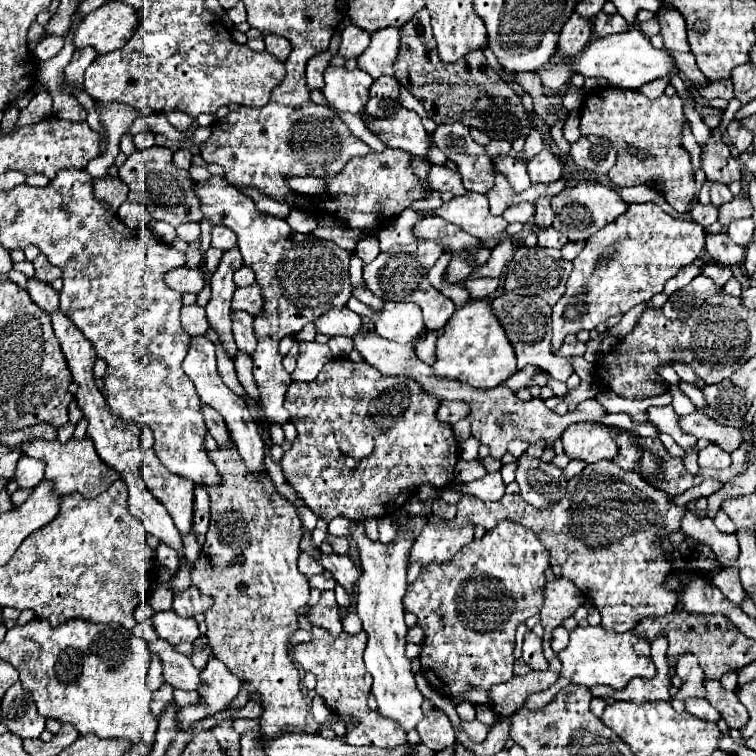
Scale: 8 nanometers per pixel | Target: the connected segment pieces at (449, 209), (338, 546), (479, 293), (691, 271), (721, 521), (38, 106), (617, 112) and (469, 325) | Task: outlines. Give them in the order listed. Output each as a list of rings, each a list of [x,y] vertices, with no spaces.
[[[471,192],[469,196],[457,196],[451,198],[449,202],[443,202],[443,206],[433,214],[441,216],[451,224],[457,224],[467,234],[483,242],[499,238],[507,228],[507,220],[503,216],[493,216],[489,212],[487,198],[475,192]]]
[[[327,536],[325,538],[329,544],[331,544],[331,548],[333,548],[333,552],[335,554],[349,554],[351,552],[351,542],[347,542],[347,538],[333,538],[333,536]]]
[[[475,278],[465,282],[465,288],[471,294],[471,298],[487,298],[497,290],[497,286],[499,286],[497,278]]]
[[[697,258],[697,264],[691,264],[689,268],[683,268],[677,276],[673,276],[667,284],[665,284],[665,288],[663,288],[663,292],[661,294],[665,294],[665,296],[671,296],[673,292],[677,292],[677,290],[681,290],[681,288],[685,288],[695,276],[699,276],[701,274],[701,266],[705,264],[707,260],[703,260],[703,258]]]
[[[719,510],[719,512],[715,514],[713,522],[715,522],[715,526],[717,526],[721,532],[735,532],[735,530],[737,530],[737,528],[735,528],[735,524],[727,518],[727,514],[725,514],[723,510]]]
[[[41,92],[35,95],[29,104],[20,110],[20,116],[17,125],[10,132],[17,131],[21,126],[31,125],[43,120],[46,116],[51,116],[53,100],[48,92]]]
[[[601,88],[581,106],[581,136],[597,134],[617,150],[617,164],[611,168],[611,184],[617,188],[645,184],[659,192],[677,212],[685,212],[695,198],[695,176],[691,156],[681,144],[685,118],[685,100],[675,96],[659,96],[649,100],[637,90]]]
[[[477,300],[455,310],[437,340],[437,358],[431,368],[439,378],[459,380],[473,388],[493,388],[517,372],[513,346],[507,340],[499,320],[493,316],[489,302]]]

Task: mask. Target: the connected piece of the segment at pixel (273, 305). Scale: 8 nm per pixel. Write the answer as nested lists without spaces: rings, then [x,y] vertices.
[[[211,176],[205,184],[195,184],[201,196],[201,210],[213,224],[223,224],[237,234],[239,250],[263,290],[265,310],[255,316],[257,348],[253,352],[253,378],[259,388],[259,406],[269,424],[287,424],[289,412],[283,408],[285,392],[291,384],[289,372],[281,364],[277,350],[283,336],[299,332],[305,324],[315,322],[335,306],[345,306],[351,298],[349,260],[351,252],[337,244],[317,240],[313,234],[295,232],[285,220],[273,218],[257,210],[255,202],[233,188],[223,176]]]

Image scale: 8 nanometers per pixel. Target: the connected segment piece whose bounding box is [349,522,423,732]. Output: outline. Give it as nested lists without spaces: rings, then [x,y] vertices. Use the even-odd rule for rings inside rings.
[[[351,522],[349,532],[359,550],[361,576],[357,580],[357,602],[355,610],[363,622],[363,630],[369,636],[365,648],[365,668],[373,676],[373,696],[379,704],[379,714],[391,718],[405,732],[413,730],[423,716],[421,704],[423,694],[415,686],[415,678],[405,656],[405,634],[407,626],[403,622],[403,596],[407,588],[407,556],[409,544],[415,536],[397,536],[389,544],[371,542],[365,538],[363,522]]]

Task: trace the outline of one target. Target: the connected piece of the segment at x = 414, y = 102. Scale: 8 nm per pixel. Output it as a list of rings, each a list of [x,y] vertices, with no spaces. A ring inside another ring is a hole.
[[[401,86],[399,100],[401,100],[401,106],[417,113],[423,124],[425,124],[425,130],[427,130],[427,132],[433,132],[433,130],[435,130],[435,122],[428,117],[424,106],[411,93],[409,93],[406,88],[403,88],[403,86]]]

